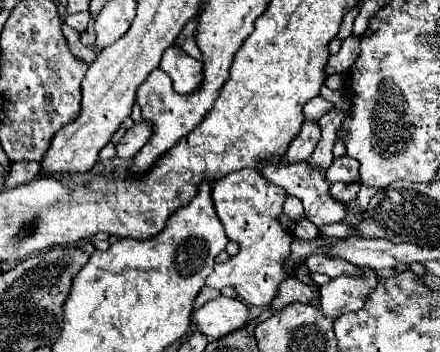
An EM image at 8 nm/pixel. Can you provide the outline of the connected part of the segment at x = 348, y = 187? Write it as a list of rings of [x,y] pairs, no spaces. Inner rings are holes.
[[[334,183],[330,187],[330,195],[338,199],[340,203],[348,205],[352,199],[356,199],[356,193],[360,189],[360,183]]]

